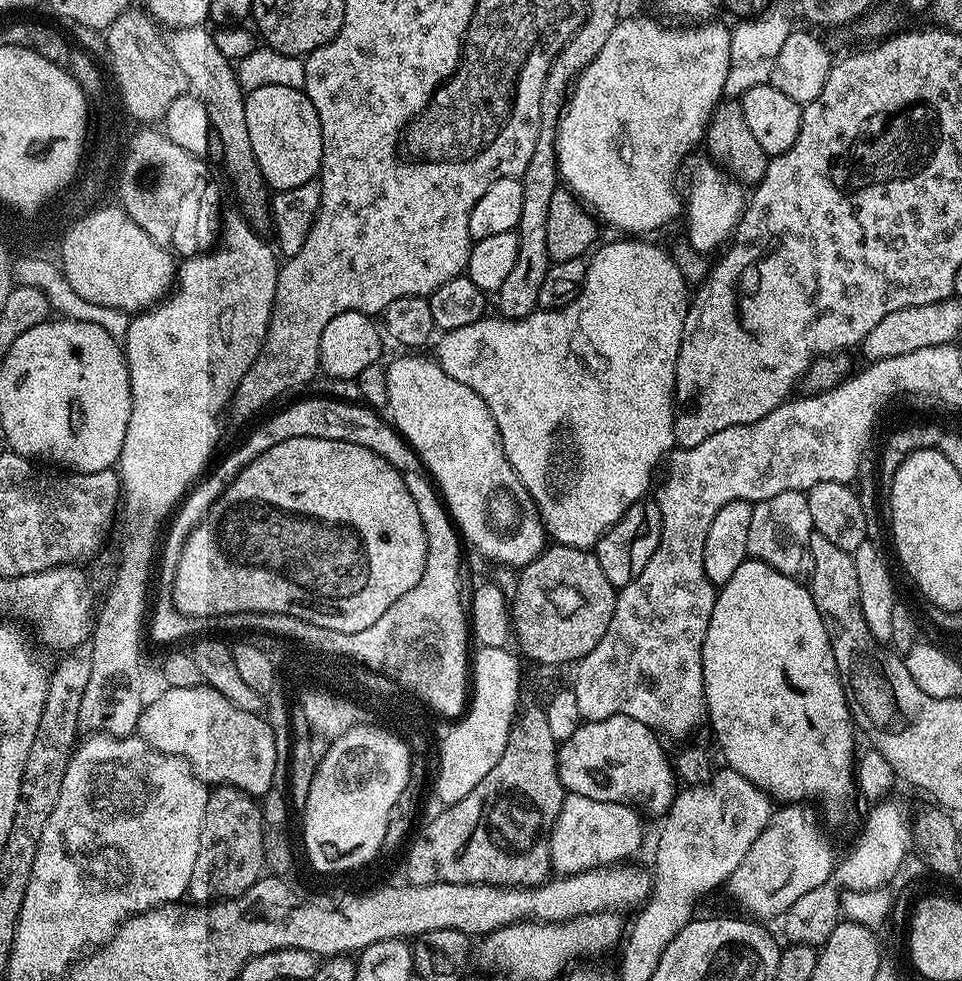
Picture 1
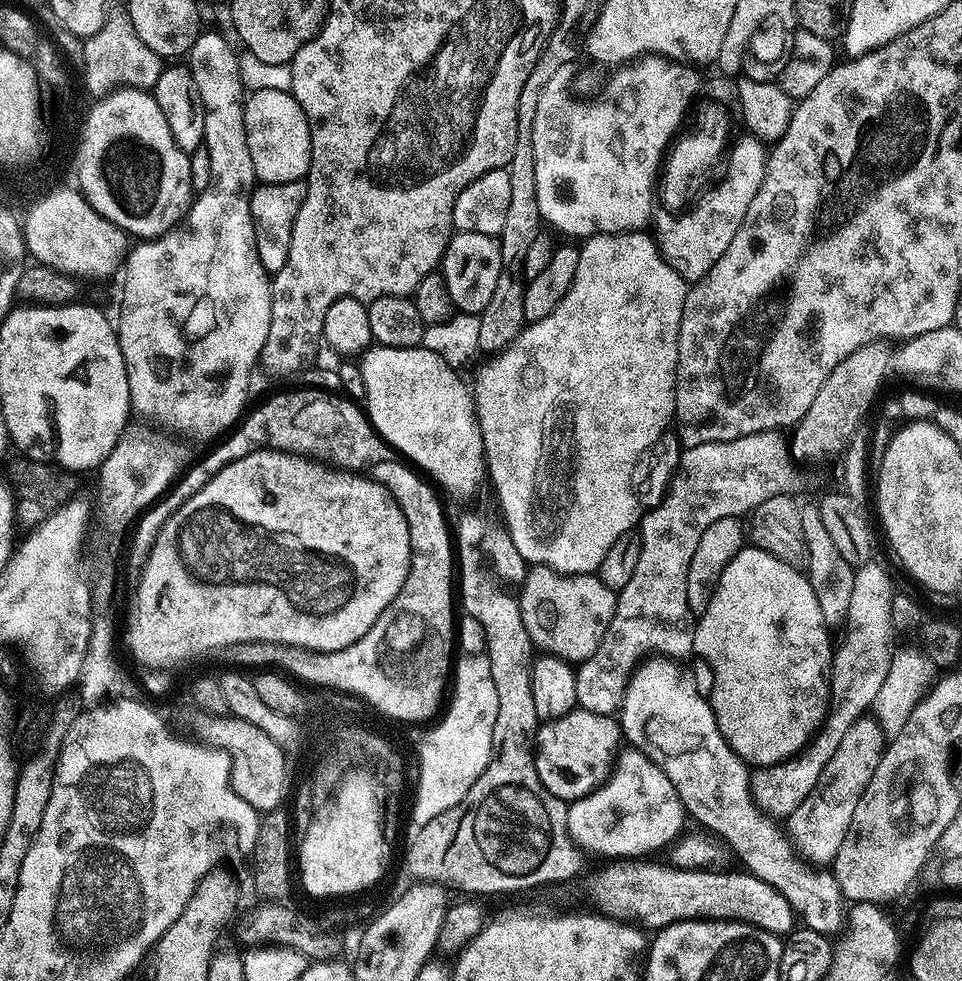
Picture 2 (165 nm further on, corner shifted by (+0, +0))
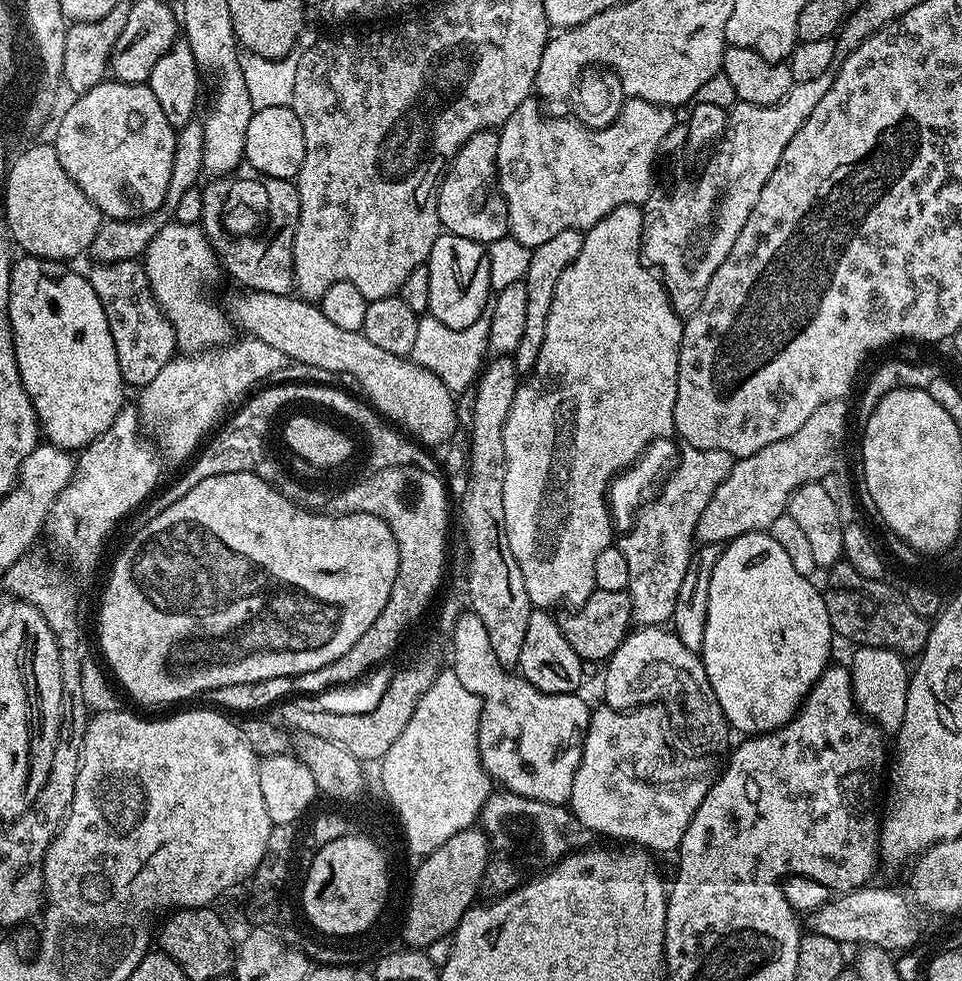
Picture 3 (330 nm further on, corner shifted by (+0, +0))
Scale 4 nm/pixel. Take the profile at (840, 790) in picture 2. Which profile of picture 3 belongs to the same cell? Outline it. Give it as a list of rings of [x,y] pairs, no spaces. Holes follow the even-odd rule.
[[[857,647],[852,656],[852,696],[861,716],[872,721],[881,732],[895,734],[900,731],[902,718],[906,718],[906,694],[910,679],[910,664],[903,655],[892,649]]]

